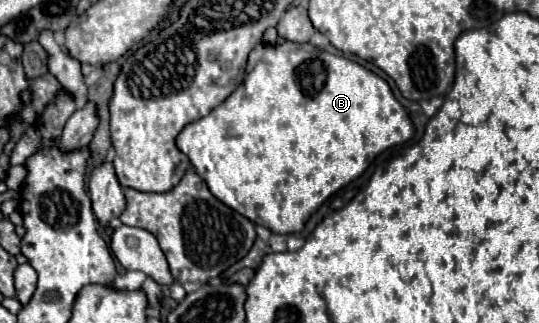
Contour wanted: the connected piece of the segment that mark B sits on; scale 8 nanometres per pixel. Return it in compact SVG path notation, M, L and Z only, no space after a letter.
M284 41L280 45L256 45L248 59L250 59L248 61L250 69L248 69L244 81L234 91L234 95L230 95L210 115L202 117L202 119L198 119L194 123L188 123L180 131L180 135L176 137L176 145L190 159L191 165L196 169L196 173L206 181L208 189L212 191L212 195L216 199L220 199L224 205L228 205L230 209L238 211L240 215L248 217L252 223L264 225L264 227L272 229L272 233L300 233L304 229L308 217L328 199L332 198L334 193L337 193L337 191L341 190L351 181L360 177L368 169L368 165L382 151L386 151L386 149L390 149L394 145L402 145L402 143L406 143L414 135L412 121L410 121L408 113L404 111L404 107L392 95L392 89L388 87L388 83L382 77L378 77L376 73L364 69L362 65L358 65L358 63L354 63L354 61L342 57L342 55L332 55L332 53L320 51L320 49L316 49L316 47L308 45L308 43L300 45L300 43Z

